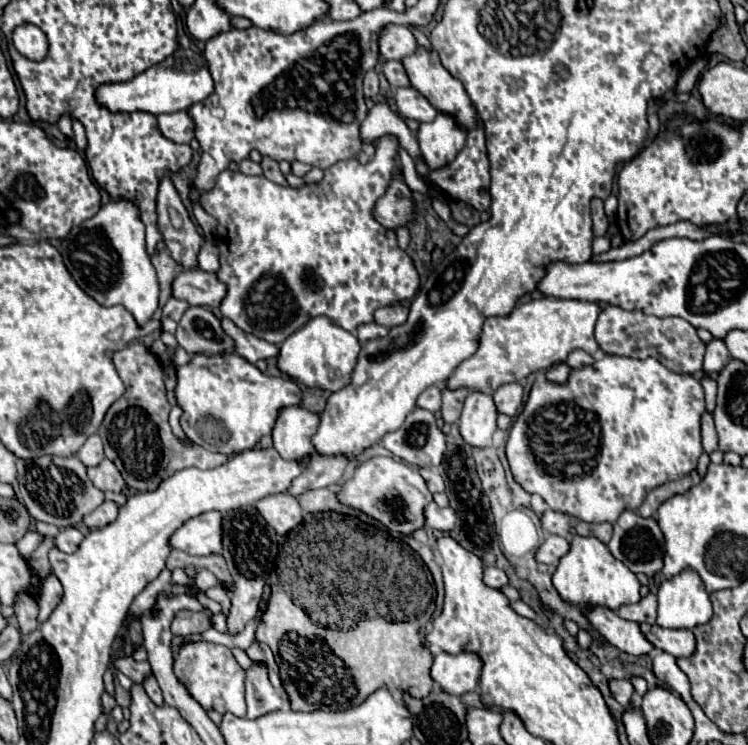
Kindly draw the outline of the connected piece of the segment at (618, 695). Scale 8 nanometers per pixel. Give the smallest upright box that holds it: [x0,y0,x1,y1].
[609,680,633,706]

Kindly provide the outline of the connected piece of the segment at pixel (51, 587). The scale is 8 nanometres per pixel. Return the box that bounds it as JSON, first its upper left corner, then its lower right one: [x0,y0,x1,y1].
[37,574,63,624]

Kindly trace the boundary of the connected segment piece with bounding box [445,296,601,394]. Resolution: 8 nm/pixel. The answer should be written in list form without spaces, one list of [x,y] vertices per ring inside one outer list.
[[[533,298],[515,306],[511,316],[495,316],[485,320],[479,336],[479,346],[473,356],[463,360],[445,382],[447,390],[467,388],[471,392],[493,394],[501,384],[513,384],[527,378],[531,372],[547,370],[553,364],[565,362],[573,350],[595,354],[599,350],[593,328],[601,308],[593,302],[563,300],[563,298]]]

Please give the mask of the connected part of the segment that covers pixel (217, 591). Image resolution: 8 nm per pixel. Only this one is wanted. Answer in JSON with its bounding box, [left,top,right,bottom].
[205,588,231,614]

